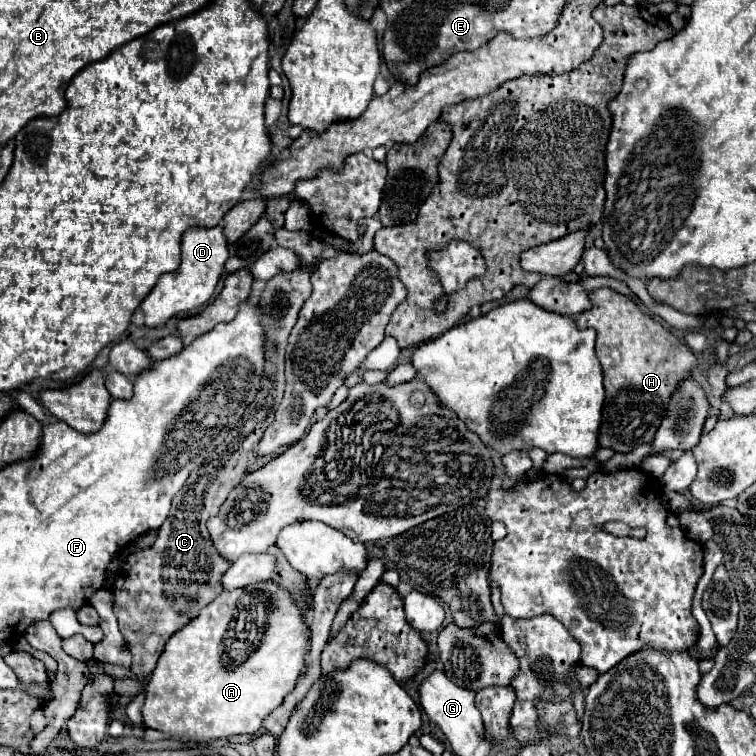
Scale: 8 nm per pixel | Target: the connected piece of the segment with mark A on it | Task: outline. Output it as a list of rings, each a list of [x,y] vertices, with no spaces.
[[[267,580],[261,585],[268,585],[266,594],[270,599],[269,616],[265,623],[265,633],[260,648],[250,650],[248,656],[240,656],[236,650],[224,648],[226,632],[233,620],[233,611],[238,602],[238,589],[229,592],[224,590],[210,606],[202,608],[200,614],[190,620],[184,628],[170,636],[160,654],[158,666],[154,668],[150,682],[146,686],[146,702],[142,708],[144,726],[156,728],[160,732],[170,732],[172,738],[178,740],[196,740],[210,742],[216,738],[228,738],[234,734],[256,734],[262,728],[262,722],[268,714],[272,714],[286,694],[290,694],[296,686],[300,670],[304,668],[304,656],[310,650],[310,626],[306,624],[306,616],[302,608],[292,600],[292,594],[280,584]]]

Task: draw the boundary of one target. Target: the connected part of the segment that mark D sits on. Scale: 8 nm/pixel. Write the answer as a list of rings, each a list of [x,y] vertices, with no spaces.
[[[194,226],[186,230],[182,236],[182,264],[178,266],[178,270],[162,274],[152,292],[140,304],[146,316],[146,326],[162,326],[168,318],[178,314],[190,314],[192,310],[206,304],[214,294],[214,288],[224,272],[226,260],[228,260],[228,244],[222,226],[214,228]]]

